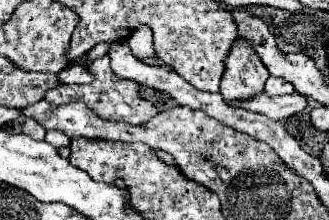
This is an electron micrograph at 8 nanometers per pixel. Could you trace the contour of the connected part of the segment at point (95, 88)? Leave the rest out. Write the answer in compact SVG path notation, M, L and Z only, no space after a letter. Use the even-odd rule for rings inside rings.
M101 56L95 62L89 64L87 68L93 74L93 82L91 84L73 84L73 86L59 86L59 88L51 88L45 94L45 100L49 104L55 106L63 106L69 102L83 102L87 106L93 108L93 112L101 118L101 120L113 120L113 122L127 122L131 126L143 126L147 120L151 120L157 114L157 108L145 100L139 92L139 84L131 82L131 80L123 80L117 78L111 68L109 68L109 58Z

